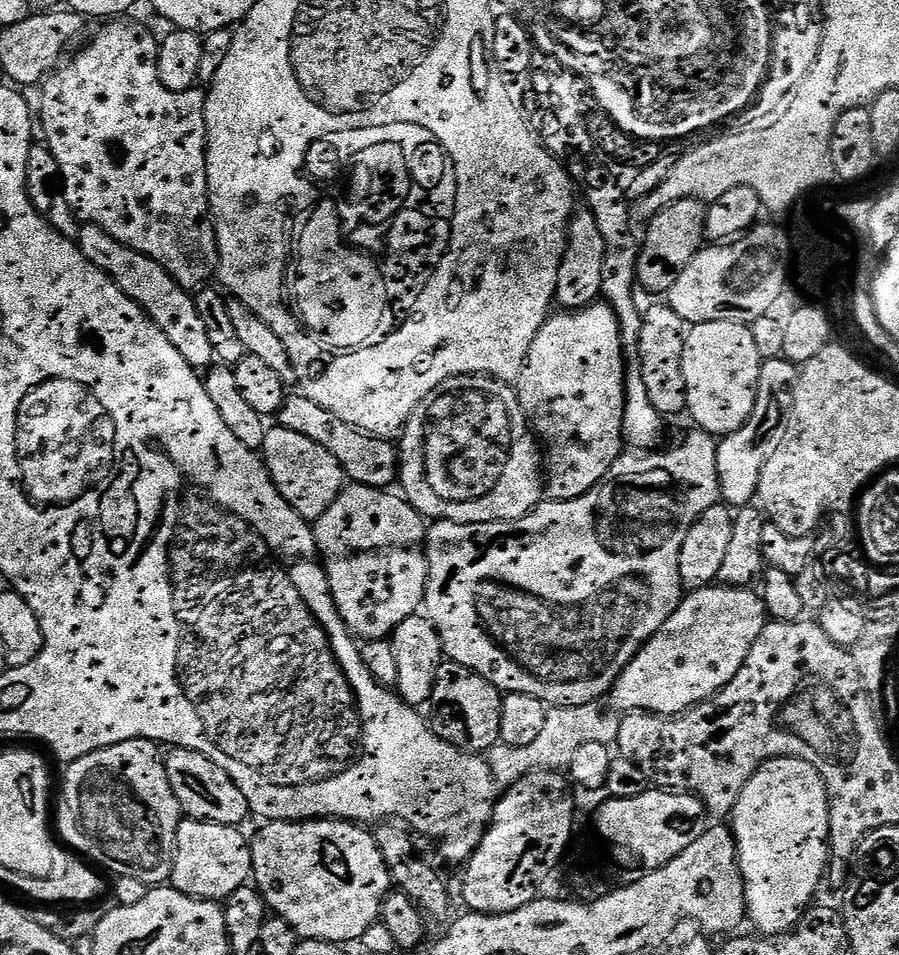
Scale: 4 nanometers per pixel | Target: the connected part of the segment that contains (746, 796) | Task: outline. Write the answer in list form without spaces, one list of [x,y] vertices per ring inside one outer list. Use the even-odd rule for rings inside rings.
[[[779,756],[767,760],[746,782],[730,817],[732,836],[736,839],[736,856],[740,859],[740,873],[744,879],[744,900],[748,903],[747,919],[757,933],[765,938],[785,935],[795,928],[813,903],[816,891],[824,880],[824,871],[830,861],[828,835],[830,810],[828,791],[822,774],[810,762],[793,756]]]

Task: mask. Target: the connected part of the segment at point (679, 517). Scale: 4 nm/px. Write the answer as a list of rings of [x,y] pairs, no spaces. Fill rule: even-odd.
[[[692,430],[692,433],[677,448],[669,452],[652,450],[641,454],[636,450],[625,451],[614,462],[608,475],[595,484],[577,500],[554,500],[541,502],[531,513],[521,520],[499,520],[489,524],[459,524],[449,520],[437,520],[426,528],[426,555],[428,558],[428,581],[424,591],[423,611],[438,630],[440,640],[444,644],[445,657],[486,678],[486,682],[494,685],[501,694],[530,694],[543,704],[553,708],[562,706],[586,706],[604,699],[611,693],[616,680],[626,670],[628,664],[638,650],[678,610],[680,601],[686,595],[682,582],[682,542],[686,542],[686,534],[690,534],[690,526],[706,514],[714,505],[721,503],[720,478],[718,476],[717,441],[706,432]]]

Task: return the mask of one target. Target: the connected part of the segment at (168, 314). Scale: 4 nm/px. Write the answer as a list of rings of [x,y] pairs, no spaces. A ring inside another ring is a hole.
[[[85,223],[80,232],[78,247],[80,253],[94,266],[98,266],[108,277],[122,289],[148,317],[156,323],[158,330],[170,338],[170,342],[190,362],[190,366],[197,370],[207,370],[213,367],[214,357],[210,338],[198,318],[195,299],[184,289],[178,286],[176,279],[159,264],[146,254],[135,252],[124,244],[118,243],[110,234],[97,228],[95,224]]]

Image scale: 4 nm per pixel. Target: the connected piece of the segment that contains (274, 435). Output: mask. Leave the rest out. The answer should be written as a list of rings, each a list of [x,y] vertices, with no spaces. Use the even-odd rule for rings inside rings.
[[[269,427],[264,434],[262,459],[273,486],[282,494],[284,501],[306,521],[320,520],[346,487],[344,471],[338,466],[334,454],[326,454],[318,442],[310,442],[310,438],[294,434],[294,430]]]

